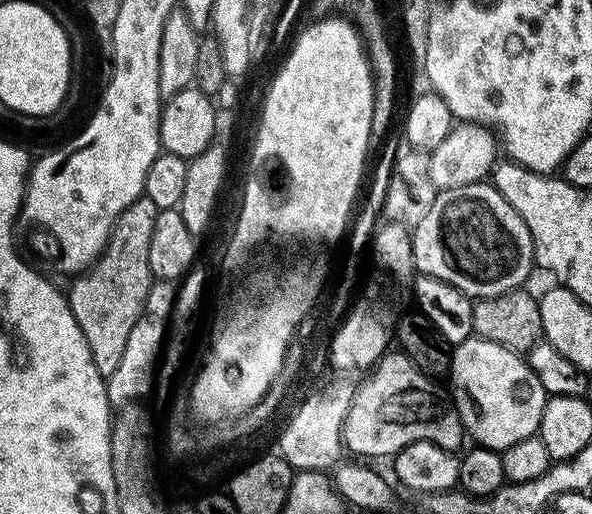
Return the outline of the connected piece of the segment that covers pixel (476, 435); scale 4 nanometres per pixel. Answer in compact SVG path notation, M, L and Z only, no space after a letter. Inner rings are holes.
M471 337L460 342L452 350L452 363L448 365L447 381L452 381L450 397L458 416L462 420L467 437L472 438L477 447L502 452L522 440L533 437L542 424L542 412L548 403L549 394L542 388L538 376L528 367L527 357L502 348L485 338Z

